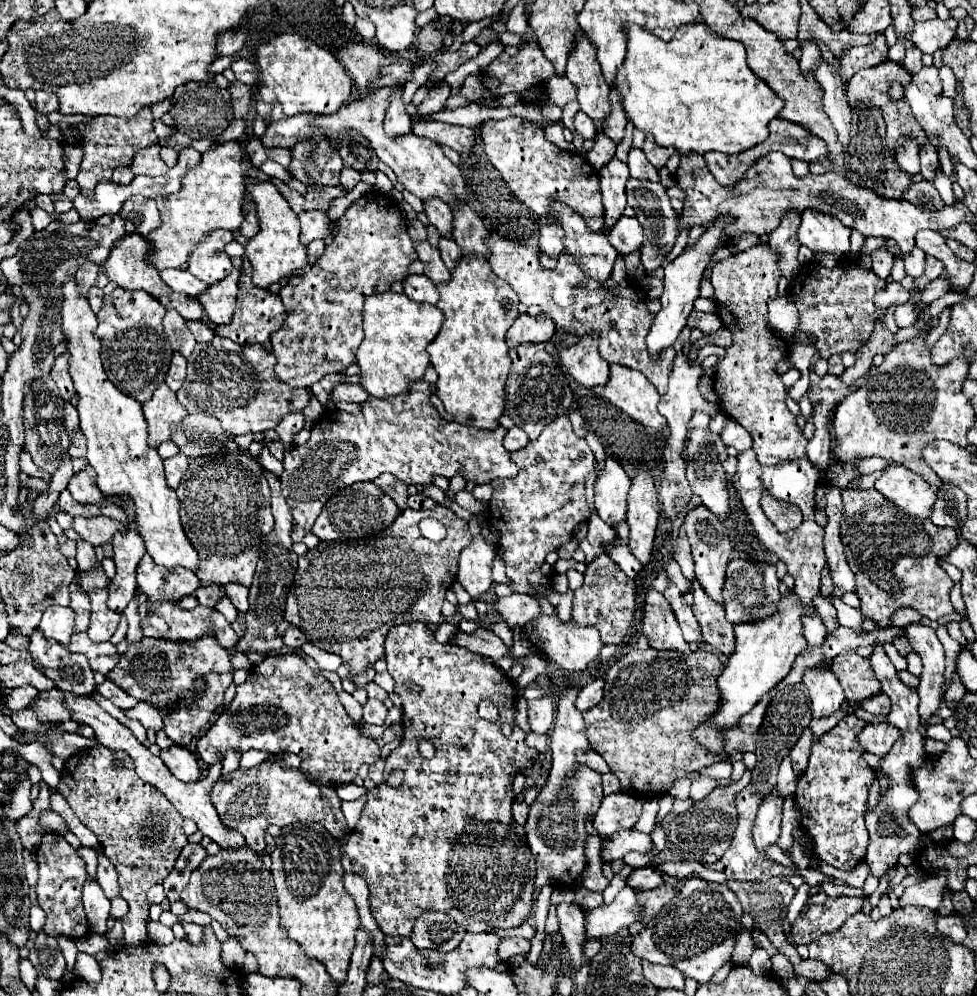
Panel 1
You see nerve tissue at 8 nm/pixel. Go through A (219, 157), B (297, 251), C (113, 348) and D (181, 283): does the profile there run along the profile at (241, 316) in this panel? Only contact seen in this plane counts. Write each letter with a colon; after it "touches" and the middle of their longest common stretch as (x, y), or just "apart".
A: apart
B: touches (251, 274)
C: apart
D: apart

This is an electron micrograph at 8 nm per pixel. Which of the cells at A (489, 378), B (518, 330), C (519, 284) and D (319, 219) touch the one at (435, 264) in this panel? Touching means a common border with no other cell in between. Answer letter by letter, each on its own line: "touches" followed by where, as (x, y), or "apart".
A: touches (445, 281)
B: apart
C: apart
D: apart

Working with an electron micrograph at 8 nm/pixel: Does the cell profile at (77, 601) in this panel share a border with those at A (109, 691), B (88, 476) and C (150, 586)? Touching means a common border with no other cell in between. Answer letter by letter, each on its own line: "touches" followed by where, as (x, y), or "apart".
A: apart
B: apart
C: apart

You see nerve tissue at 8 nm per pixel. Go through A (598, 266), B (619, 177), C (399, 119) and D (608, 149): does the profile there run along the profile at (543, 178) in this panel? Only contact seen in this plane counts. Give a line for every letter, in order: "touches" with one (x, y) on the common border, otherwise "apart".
A: touches (575, 211)
B: touches (601, 201)
C: apart
D: touches (590, 164)

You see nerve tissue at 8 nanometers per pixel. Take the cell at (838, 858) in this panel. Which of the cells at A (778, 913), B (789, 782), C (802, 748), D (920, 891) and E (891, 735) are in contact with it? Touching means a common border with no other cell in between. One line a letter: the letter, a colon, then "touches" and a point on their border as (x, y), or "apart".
A: apart
B: touches (796, 786)
C: touches (808, 760)
D: apart
E: touches (858, 738)

